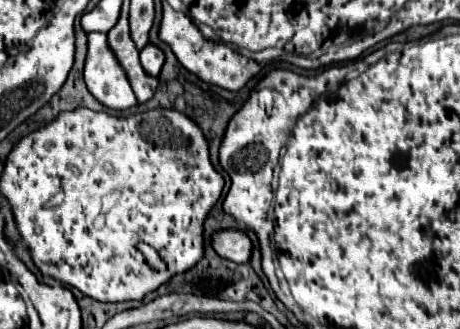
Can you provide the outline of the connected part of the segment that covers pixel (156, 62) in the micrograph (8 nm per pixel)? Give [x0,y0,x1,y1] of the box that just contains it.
[141,43,165,77]

